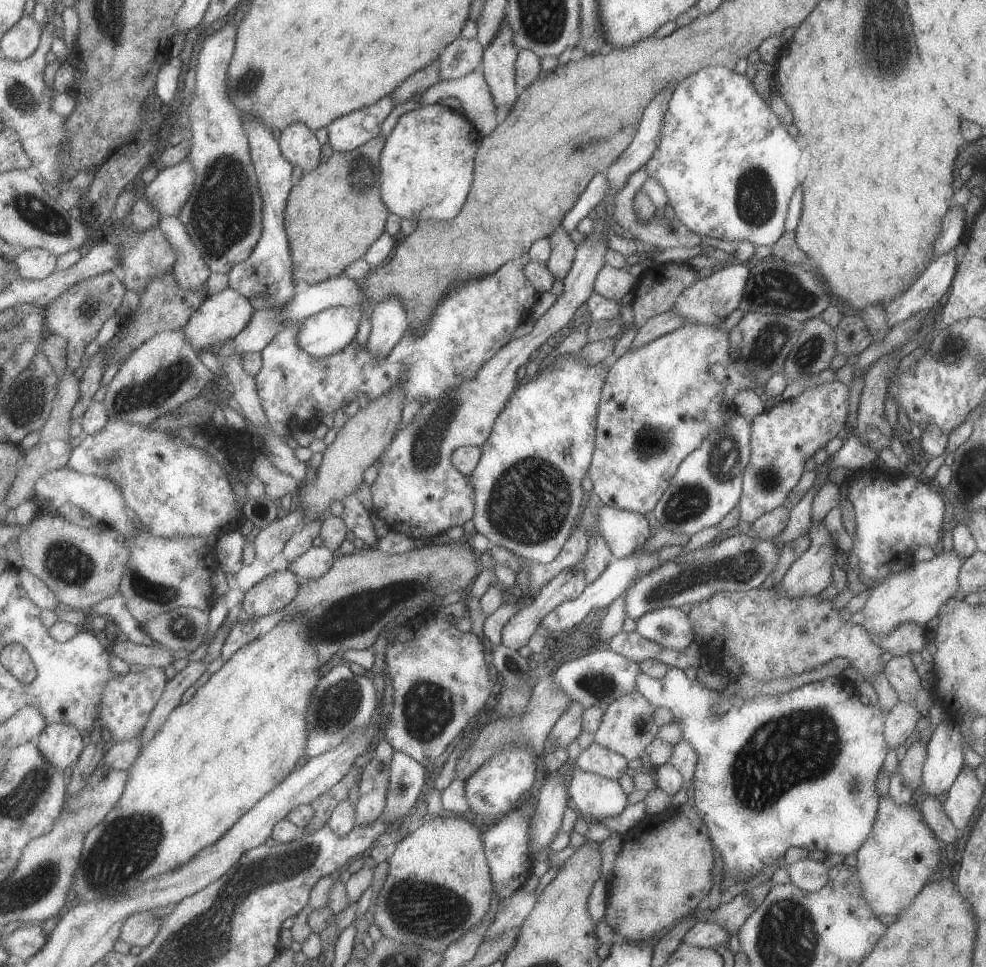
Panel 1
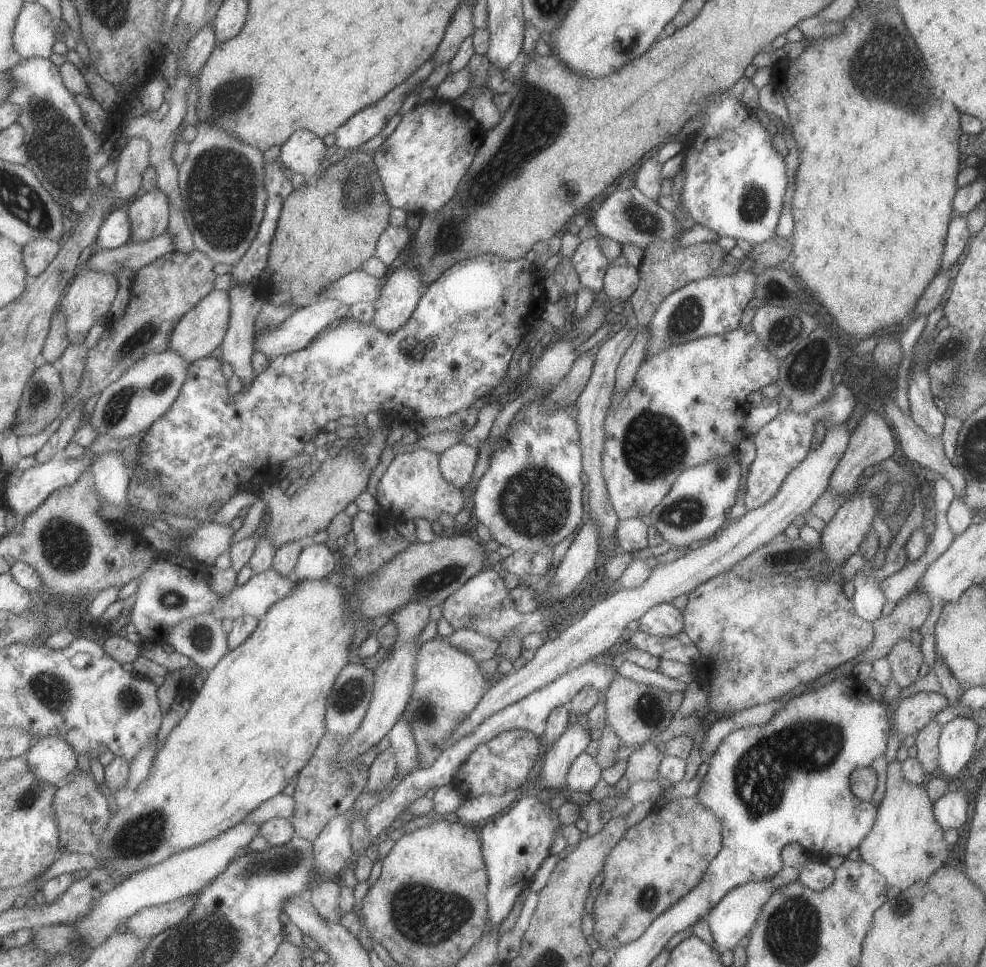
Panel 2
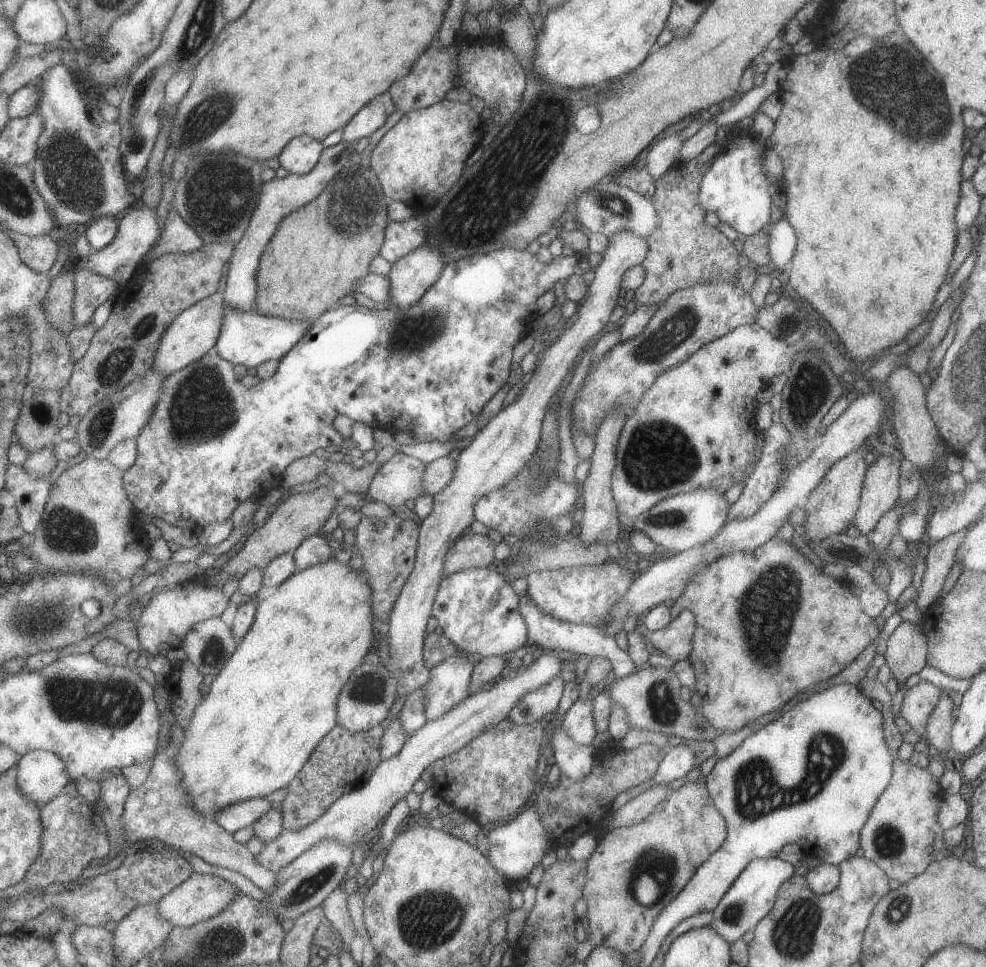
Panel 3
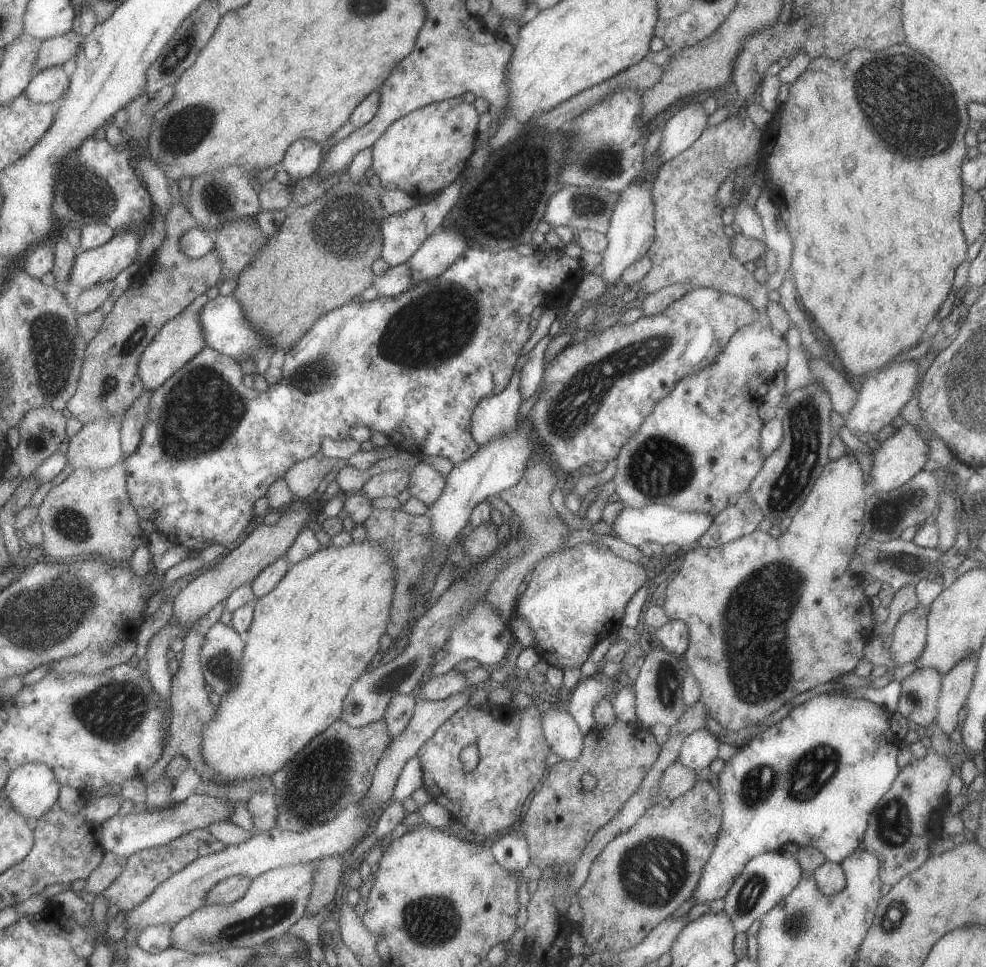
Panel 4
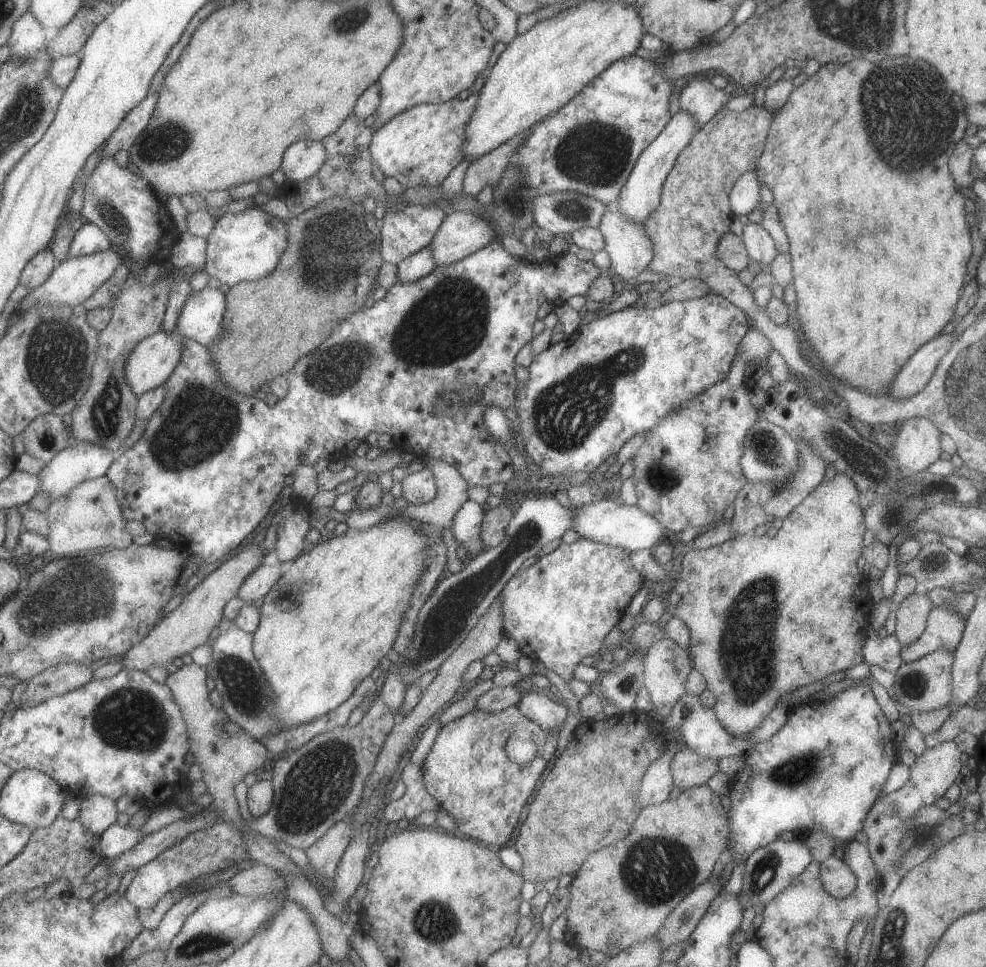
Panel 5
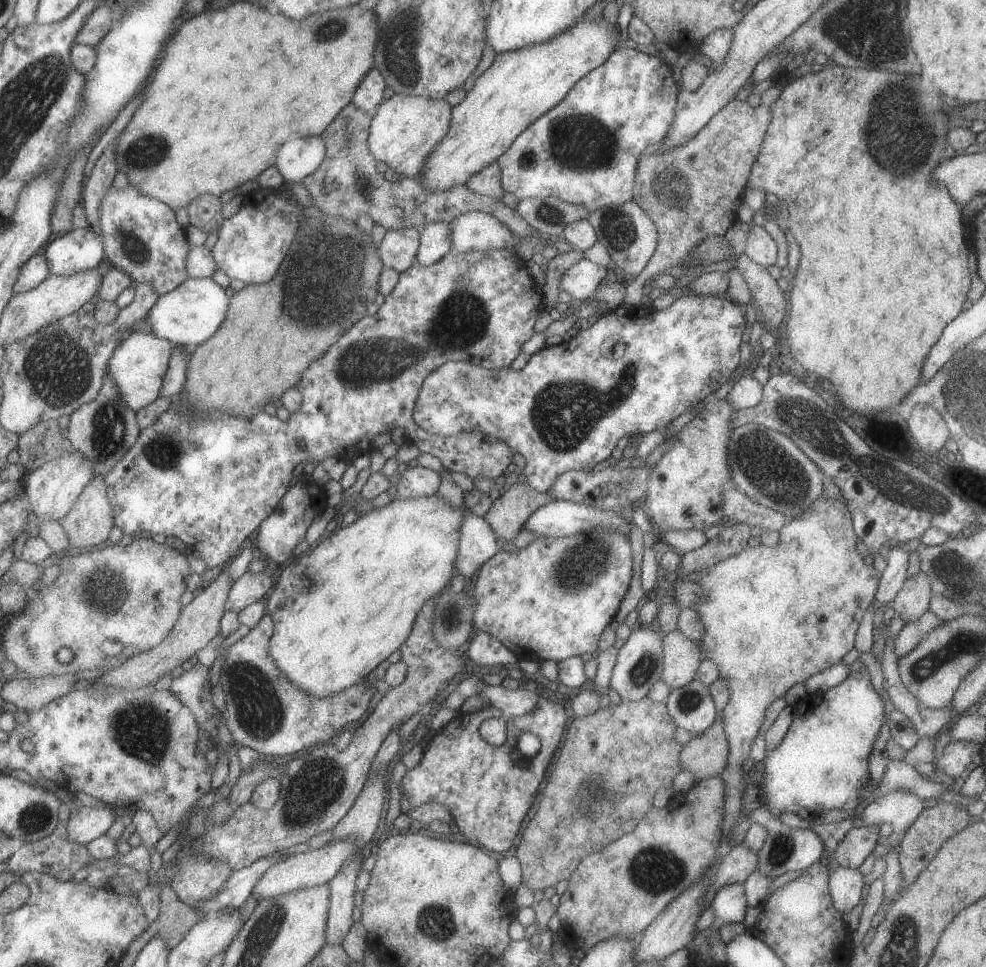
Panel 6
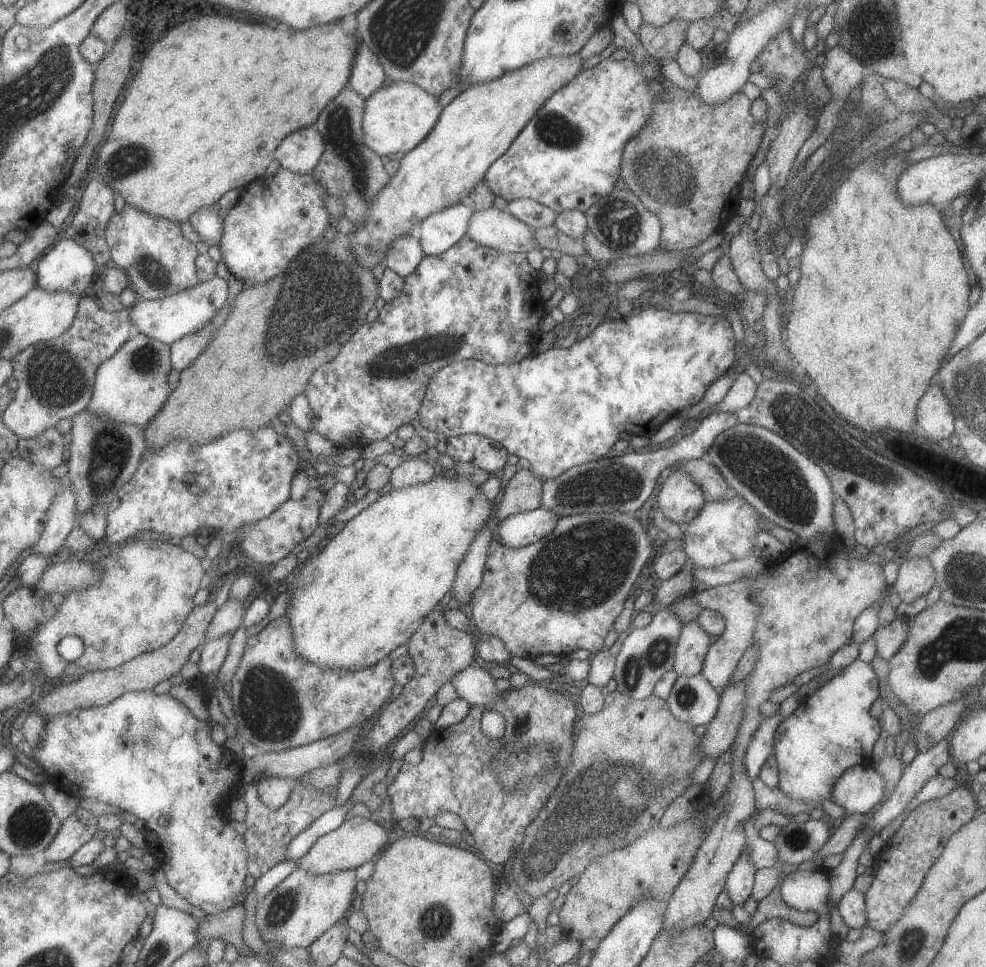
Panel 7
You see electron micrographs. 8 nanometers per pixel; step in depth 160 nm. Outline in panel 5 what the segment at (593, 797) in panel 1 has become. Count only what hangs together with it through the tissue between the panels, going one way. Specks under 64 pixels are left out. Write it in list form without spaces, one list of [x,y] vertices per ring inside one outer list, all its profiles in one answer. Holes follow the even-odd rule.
[[[523,691],[520,704],[517,706],[523,716],[536,722],[544,730],[554,732],[558,736],[570,714],[565,704],[556,703],[544,696],[543,693]]]

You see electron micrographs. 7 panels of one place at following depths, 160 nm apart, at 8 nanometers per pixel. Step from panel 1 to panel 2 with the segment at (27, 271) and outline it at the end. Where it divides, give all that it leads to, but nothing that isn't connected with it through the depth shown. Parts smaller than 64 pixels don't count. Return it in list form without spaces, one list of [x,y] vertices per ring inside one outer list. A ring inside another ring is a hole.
[[[44,239],[36,240],[28,244],[25,251],[26,268],[30,277],[38,278],[41,276],[58,258],[58,254],[63,250],[63,242]]]

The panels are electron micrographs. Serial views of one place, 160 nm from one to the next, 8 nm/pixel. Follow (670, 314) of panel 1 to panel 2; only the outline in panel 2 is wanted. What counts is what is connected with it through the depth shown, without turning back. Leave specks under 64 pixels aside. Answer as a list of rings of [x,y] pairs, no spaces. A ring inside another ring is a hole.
[[[639,328],[638,336],[634,338],[634,342],[630,344],[630,348],[624,352],[622,360],[618,364],[615,377],[614,392],[622,392],[630,390],[630,386],[634,386],[634,374],[638,372],[638,366],[642,364],[646,357],[646,344],[650,338],[649,328]]]

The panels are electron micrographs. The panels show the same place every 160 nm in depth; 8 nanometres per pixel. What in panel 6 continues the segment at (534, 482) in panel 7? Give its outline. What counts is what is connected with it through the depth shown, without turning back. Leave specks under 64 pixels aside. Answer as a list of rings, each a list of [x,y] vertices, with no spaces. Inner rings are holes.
[[[521,480],[491,504],[484,518],[498,539],[513,540],[518,536],[529,516],[552,500],[547,492],[538,492]]]

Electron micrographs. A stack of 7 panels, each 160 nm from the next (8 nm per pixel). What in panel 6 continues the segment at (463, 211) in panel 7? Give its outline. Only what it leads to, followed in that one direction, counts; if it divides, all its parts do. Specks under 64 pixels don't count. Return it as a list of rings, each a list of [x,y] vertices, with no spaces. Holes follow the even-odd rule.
[[[431,222],[420,229],[419,247],[415,263],[430,266],[451,250],[451,226],[449,222]]]

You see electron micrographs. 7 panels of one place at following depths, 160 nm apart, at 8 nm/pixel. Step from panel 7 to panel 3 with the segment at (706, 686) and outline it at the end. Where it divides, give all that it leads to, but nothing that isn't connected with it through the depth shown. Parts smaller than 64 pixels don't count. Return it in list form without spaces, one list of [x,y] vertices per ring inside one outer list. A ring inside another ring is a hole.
[[[680,744],[667,750],[666,756],[662,758],[658,771],[654,776],[656,784],[672,783],[677,779],[684,778],[692,770],[698,767],[698,758],[692,746]]]

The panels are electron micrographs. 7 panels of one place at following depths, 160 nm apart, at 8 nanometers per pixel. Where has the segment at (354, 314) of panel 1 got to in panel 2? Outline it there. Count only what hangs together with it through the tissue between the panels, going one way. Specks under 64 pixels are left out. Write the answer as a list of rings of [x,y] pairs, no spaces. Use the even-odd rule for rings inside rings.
[[[320,299],[309,307],[300,307],[292,316],[288,316],[288,320],[284,320],[282,326],[268,328],[268,332],[262,332],[262,334],[255,332],[254,351],[260,351],[270,359],[280,354],[286,355],[297,352],[302,348],[306,348],[330,324],[346,318],[349,314],[349,307],[346,304],[342,304],[340,300]]]

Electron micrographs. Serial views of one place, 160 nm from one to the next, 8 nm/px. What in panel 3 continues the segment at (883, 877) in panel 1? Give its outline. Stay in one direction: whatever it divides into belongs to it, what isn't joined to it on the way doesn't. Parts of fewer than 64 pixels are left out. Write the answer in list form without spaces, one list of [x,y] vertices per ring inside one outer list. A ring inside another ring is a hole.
[[[876,684],[867,696],[883,705],[881,713],[884,716],[884,738],[894,761],[890,784],[870,810],[868,820],[860,830],[860,846],[864,851],[864,857],[882,868],[884,873],[888,874],[888,878],[904,884],[926,871],[932,862],[936,862],[937,859],[943,860],[950,854],[950,847],[943,838],[944,830],[937,820],[944,791],[928,768],[919,768],[908,760],[898,758],[896,752],[903,743],[903,736],[895,724],[892,695],[886,686]]]

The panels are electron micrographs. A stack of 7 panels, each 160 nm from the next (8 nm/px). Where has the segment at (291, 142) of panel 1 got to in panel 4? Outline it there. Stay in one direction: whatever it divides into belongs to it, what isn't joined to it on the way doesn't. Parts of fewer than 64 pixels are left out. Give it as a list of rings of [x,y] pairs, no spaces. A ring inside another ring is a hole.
[[[309,139],[296,140],[285,153],[282,166],[292,181],[306,181],[312,177],[323,164],[323,148]]]

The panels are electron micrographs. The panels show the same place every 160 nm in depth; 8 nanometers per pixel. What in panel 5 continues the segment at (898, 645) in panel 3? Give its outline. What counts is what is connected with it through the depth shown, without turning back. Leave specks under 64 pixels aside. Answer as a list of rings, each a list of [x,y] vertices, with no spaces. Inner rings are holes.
[[[922,589],[912,592],[904,602],[896,607],[897,626],[895,636],[902,648],[912,644],[916,638],[920,638],[924,633],[928,616],[932,610],[933,604]]]

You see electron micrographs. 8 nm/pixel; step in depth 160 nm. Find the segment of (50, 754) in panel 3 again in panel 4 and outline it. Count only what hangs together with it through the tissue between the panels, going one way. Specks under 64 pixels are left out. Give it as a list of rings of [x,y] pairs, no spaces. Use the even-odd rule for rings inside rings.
[[[38,762],[20,766],[14,771],[4,792],[22,815],[36,823],[61,801],[62,790],[57,772]]]

